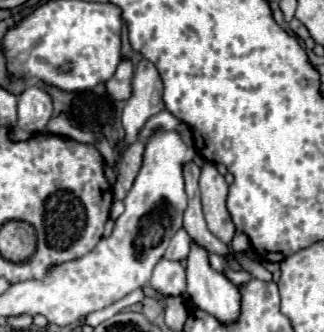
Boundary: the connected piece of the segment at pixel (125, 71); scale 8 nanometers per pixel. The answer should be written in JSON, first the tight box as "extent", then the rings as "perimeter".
{"extent":[106,60,132,100],"perimeter":[[[122,60],[116,74],[106,82],[106,90],[114,100],[128,100],[132,94],[132,62]]]}

